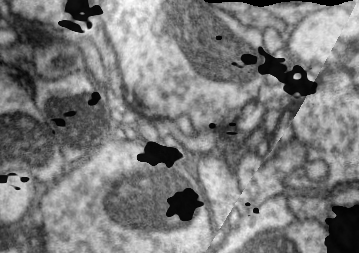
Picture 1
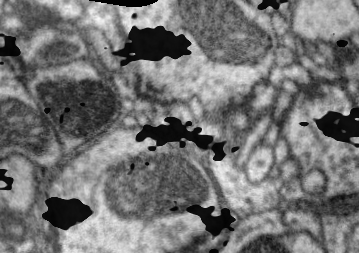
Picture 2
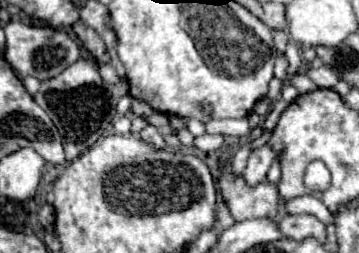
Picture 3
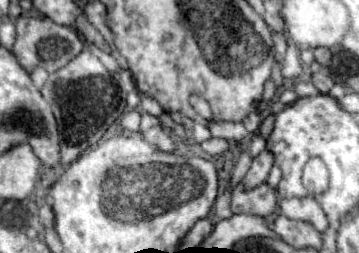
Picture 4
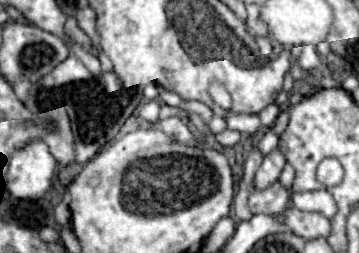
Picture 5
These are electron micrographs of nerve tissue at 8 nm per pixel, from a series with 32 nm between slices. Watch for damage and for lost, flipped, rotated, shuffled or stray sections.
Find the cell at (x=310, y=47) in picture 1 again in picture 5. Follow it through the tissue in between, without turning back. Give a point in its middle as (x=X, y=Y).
(x=296, y=20)

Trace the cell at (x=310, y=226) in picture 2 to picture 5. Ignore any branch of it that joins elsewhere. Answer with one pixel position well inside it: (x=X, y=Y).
(x=310, y=227)

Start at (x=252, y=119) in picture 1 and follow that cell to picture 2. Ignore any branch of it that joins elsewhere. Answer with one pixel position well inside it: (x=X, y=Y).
(x=263, y=98)

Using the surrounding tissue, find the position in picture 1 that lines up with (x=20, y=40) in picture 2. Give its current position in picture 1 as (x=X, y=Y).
(x=22, y=57)

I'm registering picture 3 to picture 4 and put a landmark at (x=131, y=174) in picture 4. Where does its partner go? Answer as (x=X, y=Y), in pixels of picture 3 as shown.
(x=130, y=172)

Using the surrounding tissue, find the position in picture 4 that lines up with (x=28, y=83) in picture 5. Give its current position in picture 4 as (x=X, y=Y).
(x=46, y=76)

